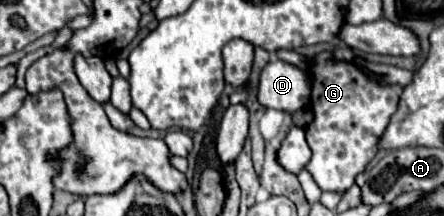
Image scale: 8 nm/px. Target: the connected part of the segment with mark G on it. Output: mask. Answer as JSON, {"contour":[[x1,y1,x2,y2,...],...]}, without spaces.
{"contour":[[333,51,313,55,309,63,313,123,307,125,305,135,313,157,305,169,323,191,343,195,377,155,377,141,381,141,381,133,385,133,389,119,397,109,403,87,377,83,355,63,333,59]]}

